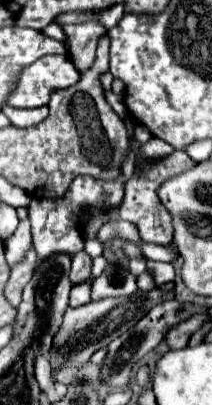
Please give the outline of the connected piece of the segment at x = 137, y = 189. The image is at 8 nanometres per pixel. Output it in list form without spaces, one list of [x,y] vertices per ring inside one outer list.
[[[174,151],[172,155],[168,155],[166,159],[160,159],[156,163],[150,163],[152,167],[146,169],[146,175],[142,179],[138,177],[132,177],[128,183],[126,183],[126,193],[124,193],[124,201],[120,205],[120,211],[118,215],[130,223],[134,223],[140,231],[140,239],[144,243],[156,243],[156,245],[170,245],[172,239],[174,239],[174,225],[172,225],[172,217],[170,213],[166,211],[166,207],[160,203],[160,197],[158,197],[158,189],[160,189],[160,183],[192,169],[196,165],[196,161],[192,161],[184,151]]]

